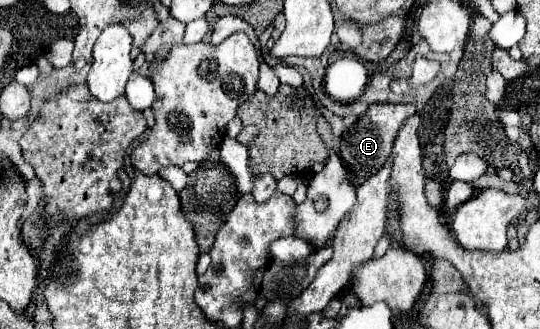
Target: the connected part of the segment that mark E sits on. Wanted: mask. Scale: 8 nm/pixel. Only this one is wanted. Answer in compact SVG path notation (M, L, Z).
M378 103L370 105L368 111L354 123L354 127L348 129L348 133L342 135L342 147L340 147L340 157L342 161L360 177L366 179L378 171L384 161L392 153L392 145L398 137L398 129L402 123L416 113L416 105L392 105L392 103Z

